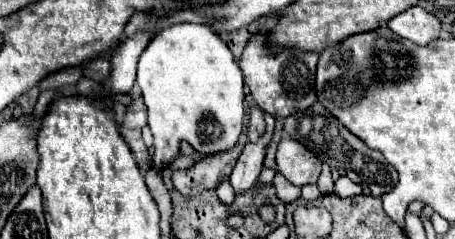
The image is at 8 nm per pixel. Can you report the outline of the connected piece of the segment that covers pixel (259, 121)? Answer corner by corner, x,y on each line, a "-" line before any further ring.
248,104
248,138
258,140
264,134
264,112
256,104

